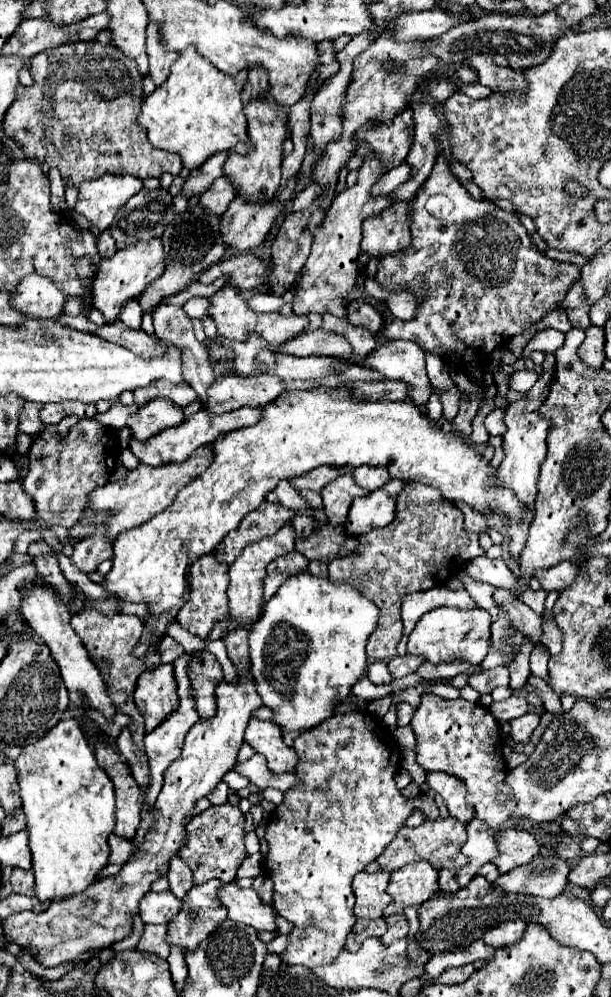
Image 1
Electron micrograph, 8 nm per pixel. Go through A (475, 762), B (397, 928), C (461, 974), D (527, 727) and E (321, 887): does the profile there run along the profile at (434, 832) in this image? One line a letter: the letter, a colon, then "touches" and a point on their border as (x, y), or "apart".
A: apart
B: apart
C: apart
D: apart
E: touches (388, 843)

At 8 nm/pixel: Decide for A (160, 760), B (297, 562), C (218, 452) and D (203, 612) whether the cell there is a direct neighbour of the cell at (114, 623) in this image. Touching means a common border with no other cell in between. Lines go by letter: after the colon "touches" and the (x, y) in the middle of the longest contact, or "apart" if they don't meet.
A: touches (143, 741)
B: apart
C: touches (138, 641)
D: apart

